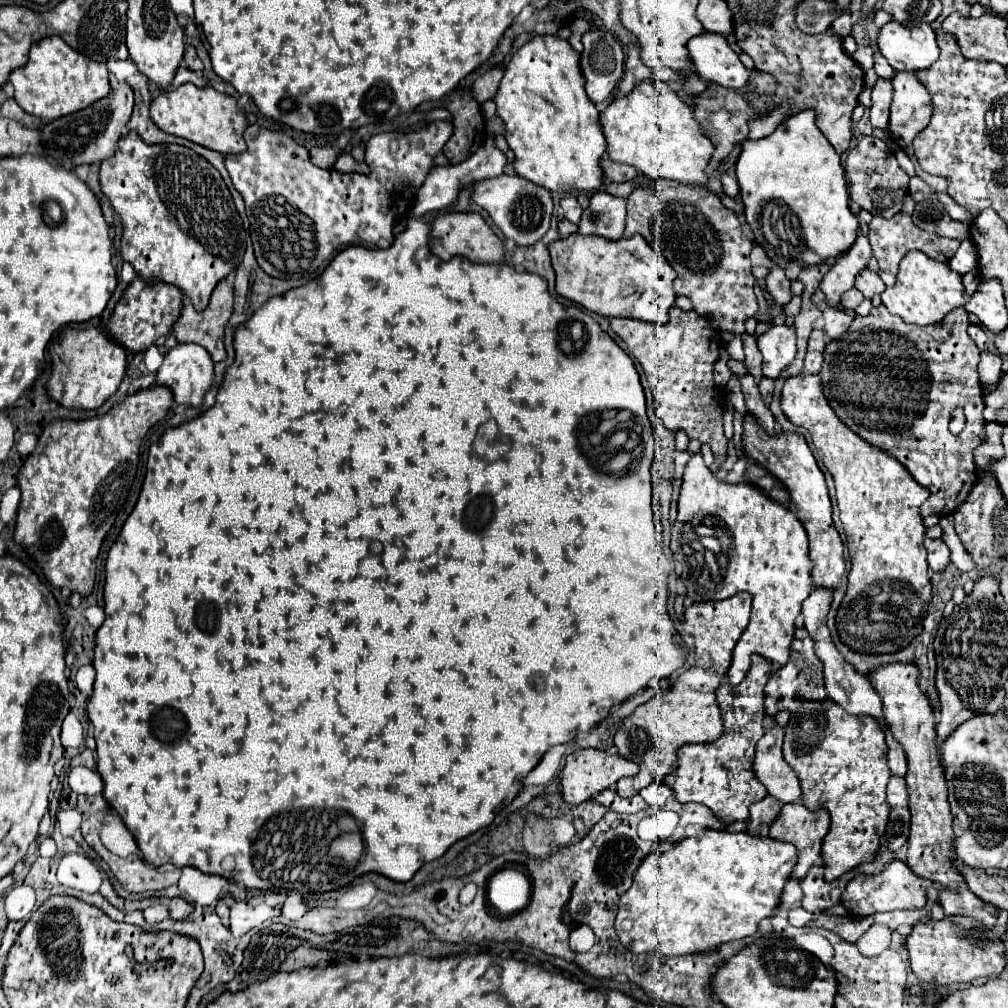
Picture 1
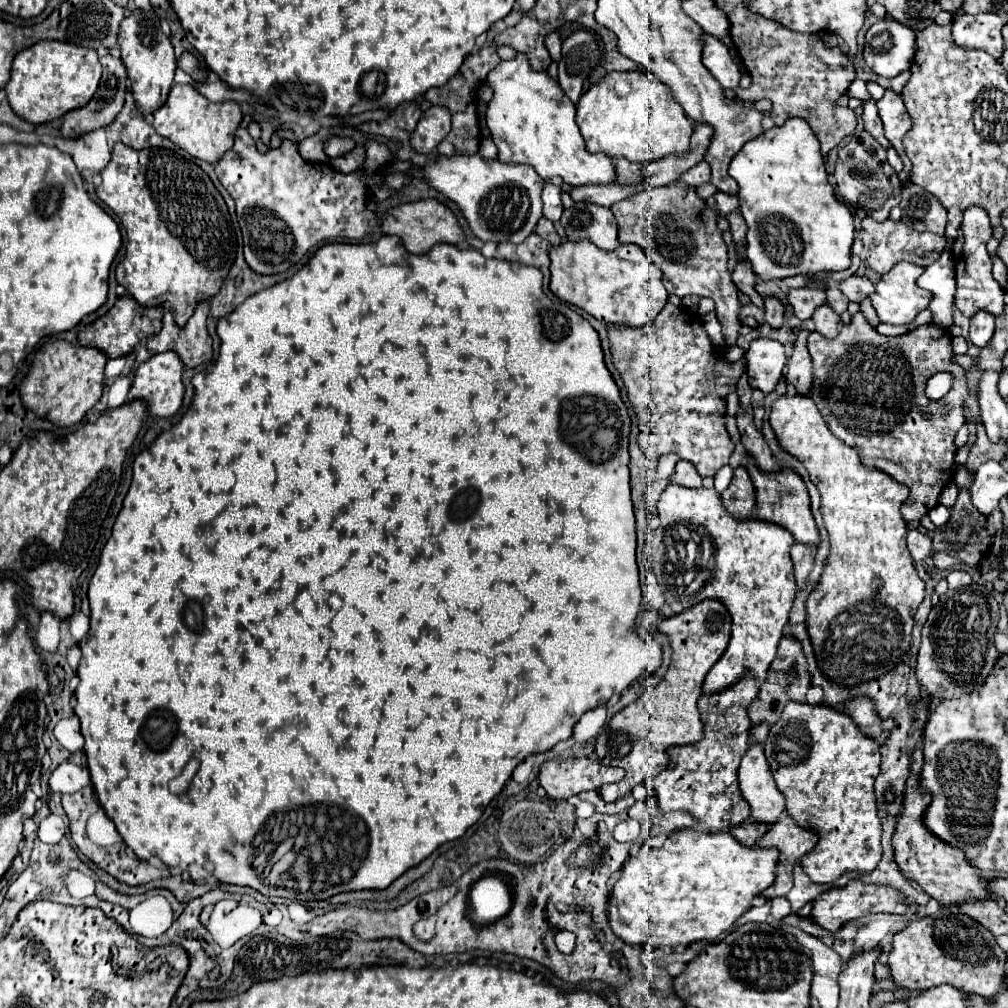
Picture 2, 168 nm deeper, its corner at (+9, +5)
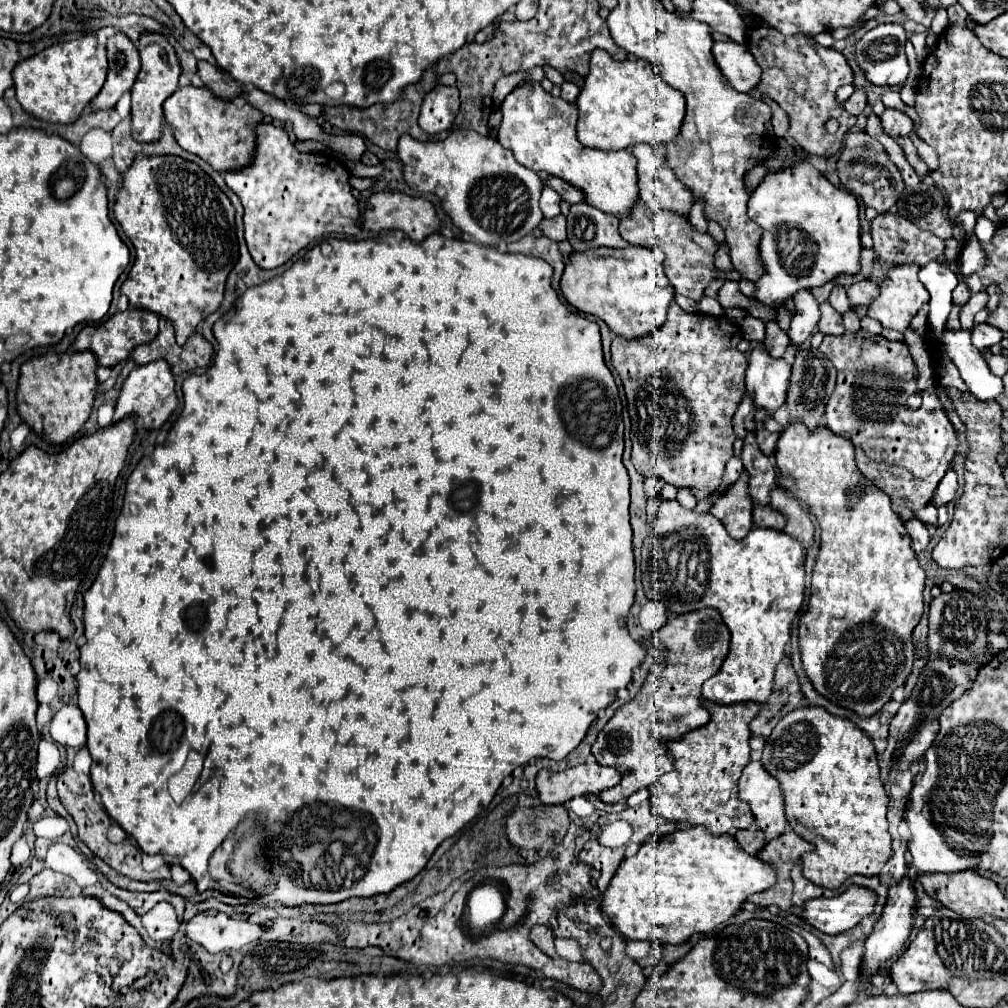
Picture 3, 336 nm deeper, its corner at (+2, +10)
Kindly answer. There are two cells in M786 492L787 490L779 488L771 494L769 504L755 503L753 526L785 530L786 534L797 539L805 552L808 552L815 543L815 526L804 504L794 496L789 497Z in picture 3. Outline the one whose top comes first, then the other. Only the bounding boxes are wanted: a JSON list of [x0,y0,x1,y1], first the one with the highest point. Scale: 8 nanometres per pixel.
[[769,488,815,552],[753,504,787,530]]

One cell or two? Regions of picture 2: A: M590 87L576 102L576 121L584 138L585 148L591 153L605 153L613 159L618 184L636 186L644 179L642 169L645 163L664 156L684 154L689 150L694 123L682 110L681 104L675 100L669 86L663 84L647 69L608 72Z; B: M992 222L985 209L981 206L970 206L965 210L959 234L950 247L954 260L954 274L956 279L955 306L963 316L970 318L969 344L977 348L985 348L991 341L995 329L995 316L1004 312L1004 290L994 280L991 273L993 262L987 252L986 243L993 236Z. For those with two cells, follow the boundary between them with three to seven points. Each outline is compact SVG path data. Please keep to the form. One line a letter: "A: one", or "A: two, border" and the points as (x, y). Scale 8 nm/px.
A: two, border (613, 159), (622, 156), (643, 164)
B: two, border (994, 316), (988, 310), (981, 309), (970, 318)

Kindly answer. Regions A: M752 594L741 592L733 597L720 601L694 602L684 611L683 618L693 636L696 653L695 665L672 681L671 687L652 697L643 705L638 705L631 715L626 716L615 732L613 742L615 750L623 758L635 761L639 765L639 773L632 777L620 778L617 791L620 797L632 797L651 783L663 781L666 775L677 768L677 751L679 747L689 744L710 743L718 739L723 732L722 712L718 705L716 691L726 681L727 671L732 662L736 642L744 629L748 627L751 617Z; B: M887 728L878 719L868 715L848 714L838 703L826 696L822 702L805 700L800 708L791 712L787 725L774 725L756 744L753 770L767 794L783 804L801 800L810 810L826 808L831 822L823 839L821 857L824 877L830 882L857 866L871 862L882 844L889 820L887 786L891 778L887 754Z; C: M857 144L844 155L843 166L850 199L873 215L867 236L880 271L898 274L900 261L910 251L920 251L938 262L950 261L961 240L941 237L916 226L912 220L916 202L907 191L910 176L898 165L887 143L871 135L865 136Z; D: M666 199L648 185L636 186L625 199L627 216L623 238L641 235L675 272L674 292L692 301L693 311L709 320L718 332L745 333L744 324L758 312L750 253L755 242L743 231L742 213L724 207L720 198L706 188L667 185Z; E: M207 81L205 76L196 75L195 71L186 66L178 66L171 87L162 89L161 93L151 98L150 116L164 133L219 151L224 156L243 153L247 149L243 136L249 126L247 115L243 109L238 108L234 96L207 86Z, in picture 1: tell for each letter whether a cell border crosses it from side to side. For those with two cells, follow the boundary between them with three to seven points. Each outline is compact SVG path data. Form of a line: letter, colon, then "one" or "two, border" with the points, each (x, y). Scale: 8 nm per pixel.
A: one
B: two, border (784, 726), (782, 758), (795, 772), (801, 787), (801, 799)
C: two, border (907, 191), (902, 197), (900, 210), (890, 218), (879, 214), (873, 215)
D: one
E: two, border (206, 86), (186, 81), (177, 87), (171, 87)

